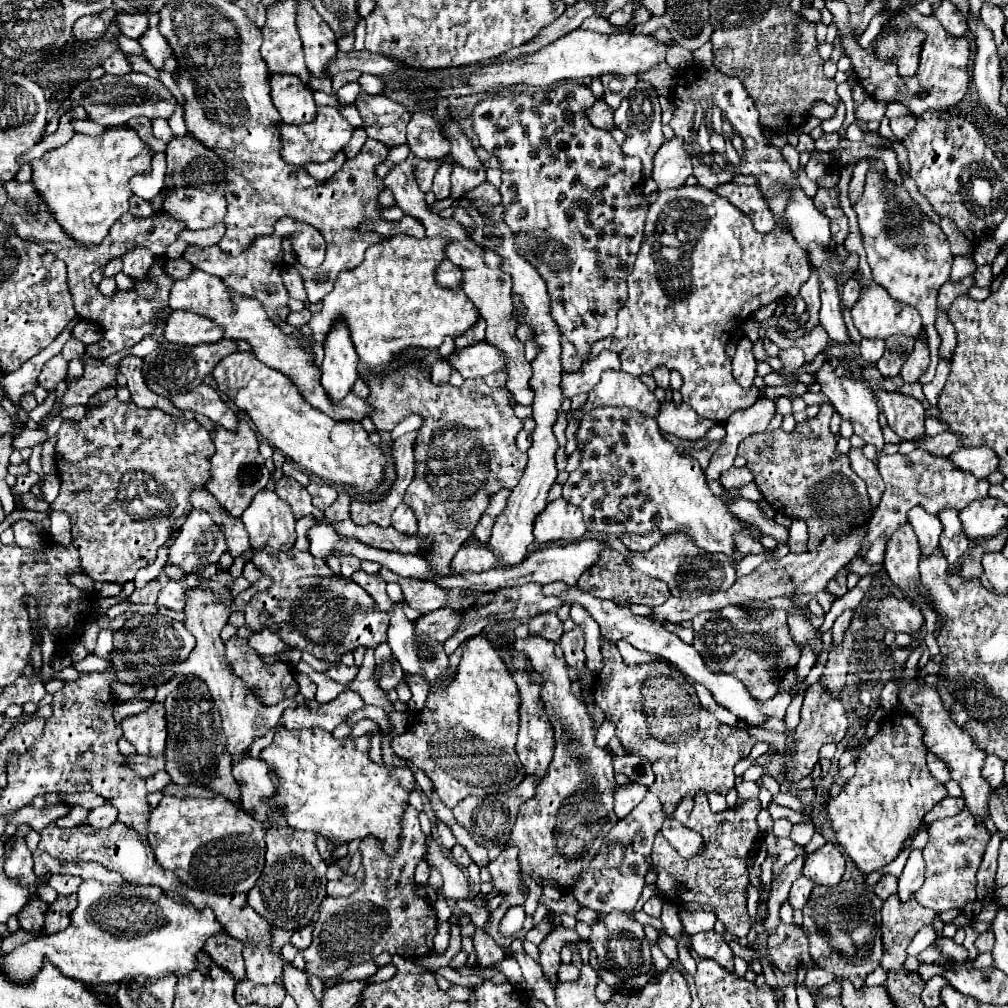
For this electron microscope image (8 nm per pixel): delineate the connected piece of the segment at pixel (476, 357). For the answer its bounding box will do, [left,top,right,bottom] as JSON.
[446,341,506,379]

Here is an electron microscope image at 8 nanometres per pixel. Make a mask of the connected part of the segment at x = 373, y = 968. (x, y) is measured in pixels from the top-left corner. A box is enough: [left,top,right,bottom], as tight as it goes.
[340,960,379,982]

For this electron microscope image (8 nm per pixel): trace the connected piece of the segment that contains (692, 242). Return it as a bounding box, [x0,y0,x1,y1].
[612,185,810,423]

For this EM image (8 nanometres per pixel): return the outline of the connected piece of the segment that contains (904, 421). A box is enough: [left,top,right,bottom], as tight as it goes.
[860,365,926,443]

